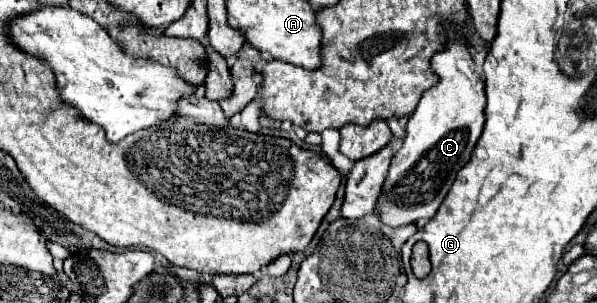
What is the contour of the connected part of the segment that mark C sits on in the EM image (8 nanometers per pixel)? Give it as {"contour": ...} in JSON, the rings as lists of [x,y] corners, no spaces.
{"contour":[[[442,20],[440,28],[444,32],[444,48],[430,60],[438,84],[422,94],[416,110],[408,118],[404,144],[392,158],[382,196],[378,198],[378,216],[388,226],[432,218],[446,198],[458,170],[470,160],[484,130],[486,94],[482,78],[476,74],[470,46],[464,36],[460,36],[458,24]]]}

